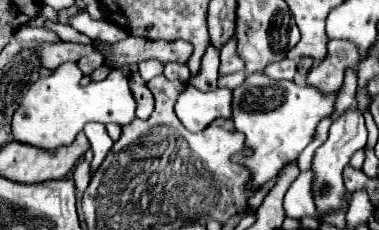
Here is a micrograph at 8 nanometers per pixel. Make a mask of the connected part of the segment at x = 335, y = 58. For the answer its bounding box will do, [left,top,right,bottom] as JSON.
[306,40,358,94]

